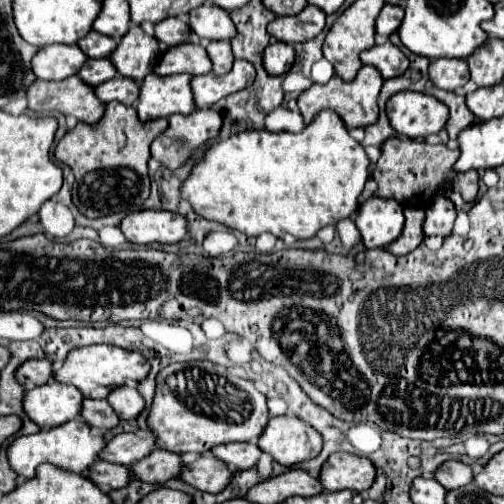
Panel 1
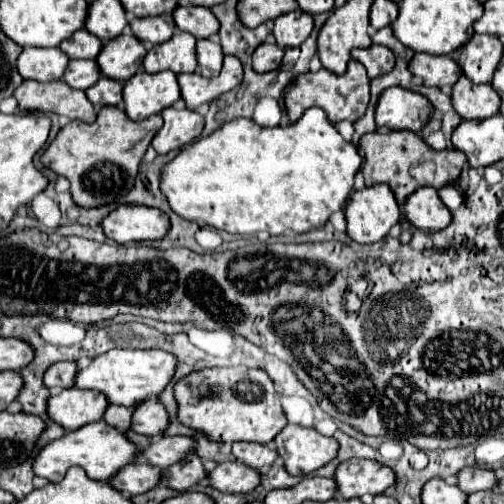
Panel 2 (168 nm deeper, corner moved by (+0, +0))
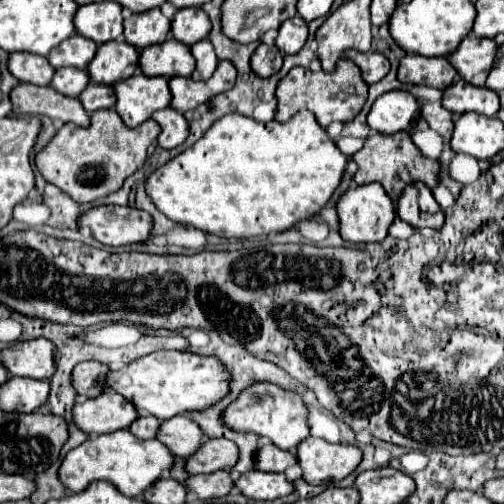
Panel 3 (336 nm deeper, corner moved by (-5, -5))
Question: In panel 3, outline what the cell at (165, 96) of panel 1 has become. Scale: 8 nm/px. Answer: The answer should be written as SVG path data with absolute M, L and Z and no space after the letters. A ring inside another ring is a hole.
M142 72L132 78L118 82L116 92L116 110L128 128L136 128L142 122L150 120L156 110L168 108L172 102L172 92L166 78L148 78Z

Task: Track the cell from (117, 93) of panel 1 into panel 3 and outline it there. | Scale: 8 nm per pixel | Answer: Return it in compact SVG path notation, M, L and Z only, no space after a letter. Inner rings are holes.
M90 82L86 86L86 90L78 96L78 100L82 102L84 110L88 114L96 112L96 110L104 110L104 108L114 108L116 106L116 94L112 86L100 86L96 82Z

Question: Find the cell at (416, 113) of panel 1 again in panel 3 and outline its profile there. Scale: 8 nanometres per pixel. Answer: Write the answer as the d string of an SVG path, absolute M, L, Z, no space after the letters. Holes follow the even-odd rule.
M392 90L374 102L368 114L368 124L380 134L396 134L412 130L418 116L418 100L406 90Z

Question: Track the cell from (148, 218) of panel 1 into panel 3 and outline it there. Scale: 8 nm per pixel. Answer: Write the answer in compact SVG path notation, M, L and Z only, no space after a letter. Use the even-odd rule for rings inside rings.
M96 206L80 218L80 226L88 226L92 230L92 236L106 246L124 246L148 240L152 234L152 216L132 206Z

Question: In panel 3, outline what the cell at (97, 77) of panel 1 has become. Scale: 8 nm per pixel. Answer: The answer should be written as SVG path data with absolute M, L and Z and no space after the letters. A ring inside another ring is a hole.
M60 68L56 70L56 78L52 78L52 86L64 96L78 96L88 84L88 72L80 68Z

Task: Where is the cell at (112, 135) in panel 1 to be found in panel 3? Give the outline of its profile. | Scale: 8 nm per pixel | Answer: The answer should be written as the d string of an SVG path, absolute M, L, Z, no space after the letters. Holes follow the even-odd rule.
M114 108L100 110L92 114L92 124L88 128L64 124L52 142L36 154L34 162L44 180L58 186L74 202L94 202L120 190L124 180L144 166L148 146L158 138L158 134L160 126L152 118L138 128L128 128Z

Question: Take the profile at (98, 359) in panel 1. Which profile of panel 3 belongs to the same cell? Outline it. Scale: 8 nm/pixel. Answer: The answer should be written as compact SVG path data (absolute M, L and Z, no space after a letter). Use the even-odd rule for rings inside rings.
M158 350L132 360L124 370L108 372L104 386L128 398L128 402L132 402L140 414L152 414L158 420L168 420L176 414L204 410L218 402L228 392L228 378L226 368L212 356L204 358L192 352Z

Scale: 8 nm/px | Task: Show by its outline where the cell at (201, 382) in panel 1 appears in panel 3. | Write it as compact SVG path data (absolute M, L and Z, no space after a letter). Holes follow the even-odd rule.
M256 382L248 388L244 388L232 404L226 406L222 412L222 422L234 432L252 432L264 438L270 438L272 444L276 444L282 450L296 450L298 442L308 436L308 424L306 424L308 408L304 406L302 398L292 392L284 390L278 384L272 382Z

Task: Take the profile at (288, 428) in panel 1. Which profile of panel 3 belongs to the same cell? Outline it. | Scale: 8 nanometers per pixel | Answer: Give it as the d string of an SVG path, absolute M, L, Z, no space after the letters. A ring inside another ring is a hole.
M308 436L298 444L296 458L308 484L324 484L348 476L360 464L362 452L352 444L332 444Z

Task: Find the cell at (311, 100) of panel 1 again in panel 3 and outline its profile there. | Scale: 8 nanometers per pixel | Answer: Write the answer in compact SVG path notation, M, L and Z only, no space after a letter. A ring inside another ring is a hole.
M342 58L334 72L324 70L310 72L308 68L292 68L280 80L276 88L276 98L278 98L278 114L276 114L278 122L288 122L296 112L310 110L318 118L318 124L328 128L332 122L350 122L356 118L356 114L368 100L368 84L362 80L360 68L352 60ZM350 86L354 88L354 94L346 92L346 88Z

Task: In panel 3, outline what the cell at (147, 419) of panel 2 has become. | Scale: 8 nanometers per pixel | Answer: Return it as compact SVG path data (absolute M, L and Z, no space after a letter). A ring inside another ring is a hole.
M172 416L164 420L156 432L156 438L176 456L186 458L196 452L202 442L202 430L188 416Z

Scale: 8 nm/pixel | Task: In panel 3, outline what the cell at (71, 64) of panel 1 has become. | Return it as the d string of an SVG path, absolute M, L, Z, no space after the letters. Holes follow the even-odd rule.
M24 52L10 54L8 70L20 82L30 82L30 84L38 84L38 86L48 86L56 72L56 68L48 62L48 58L38 56L38 54L24 54Z

